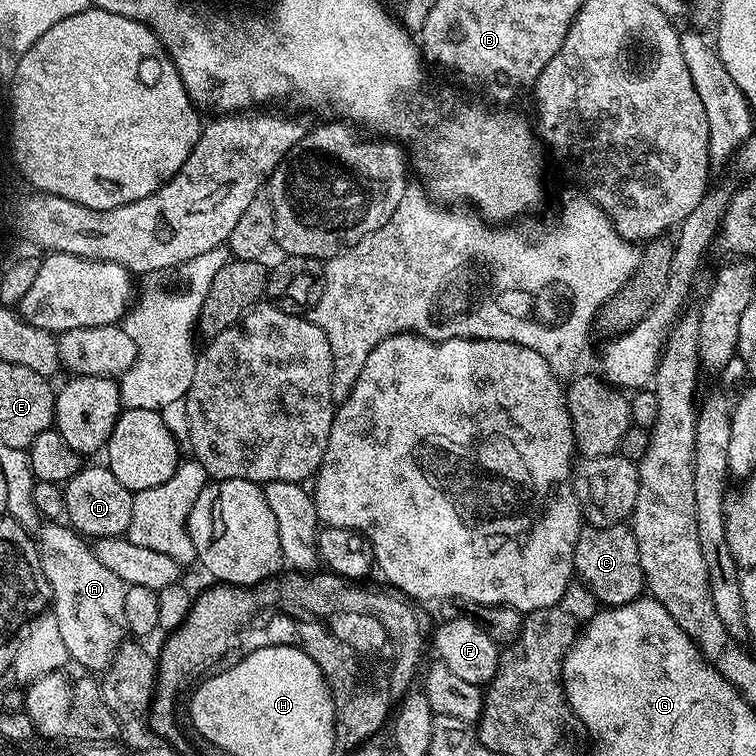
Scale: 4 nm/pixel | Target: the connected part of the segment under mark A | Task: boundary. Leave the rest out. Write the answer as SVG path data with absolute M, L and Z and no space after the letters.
M44 522L38 537L40 565L46 574L46 582L50 582L52 598L51 611L58 618L58 630L62 633L62 643L68 651L69 661L74 665L81 664L84 670L92 674L100 674L112 667L126 637L126 585L122 578L95 556L89 543L75 528L64 522Z

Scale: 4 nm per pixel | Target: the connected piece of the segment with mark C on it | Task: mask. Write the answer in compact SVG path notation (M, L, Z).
M585 527L581 531L574 552L575 575L587 584L601 605L617 608L626 606L645 595L646 585L642 562L638 556L638 542L631 527Z

